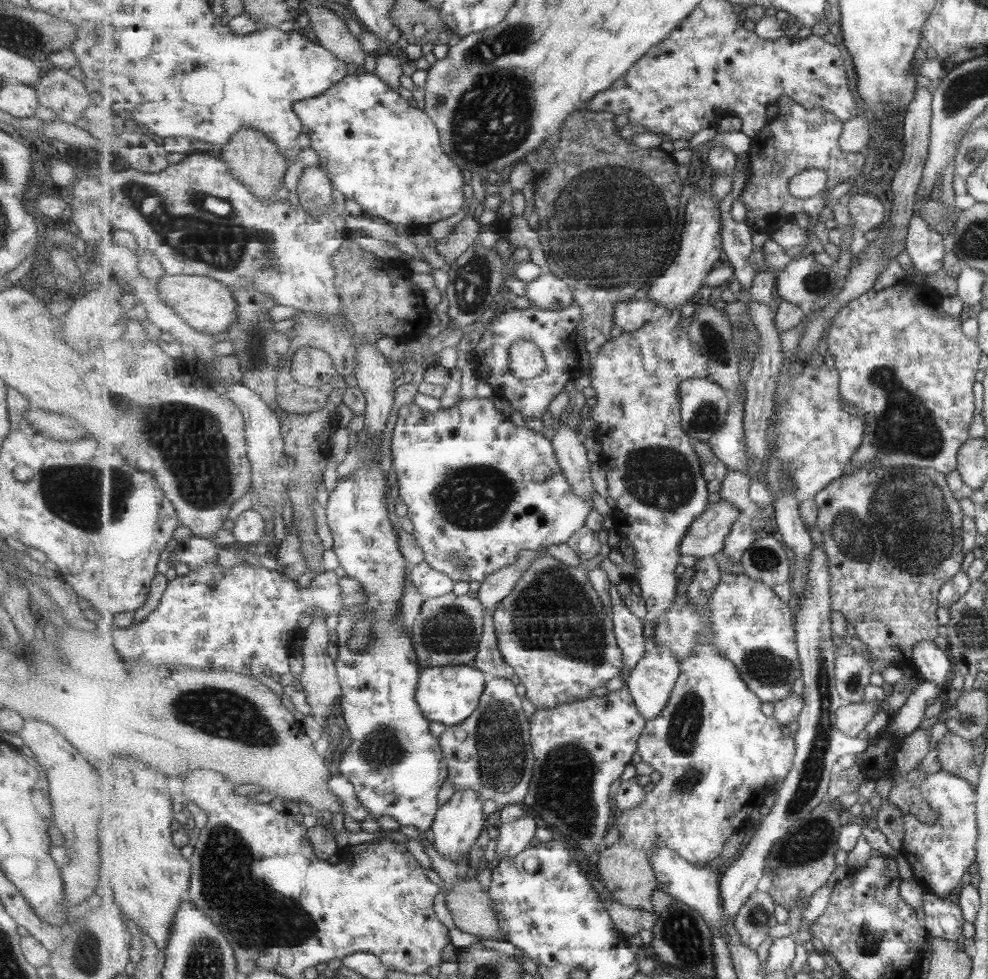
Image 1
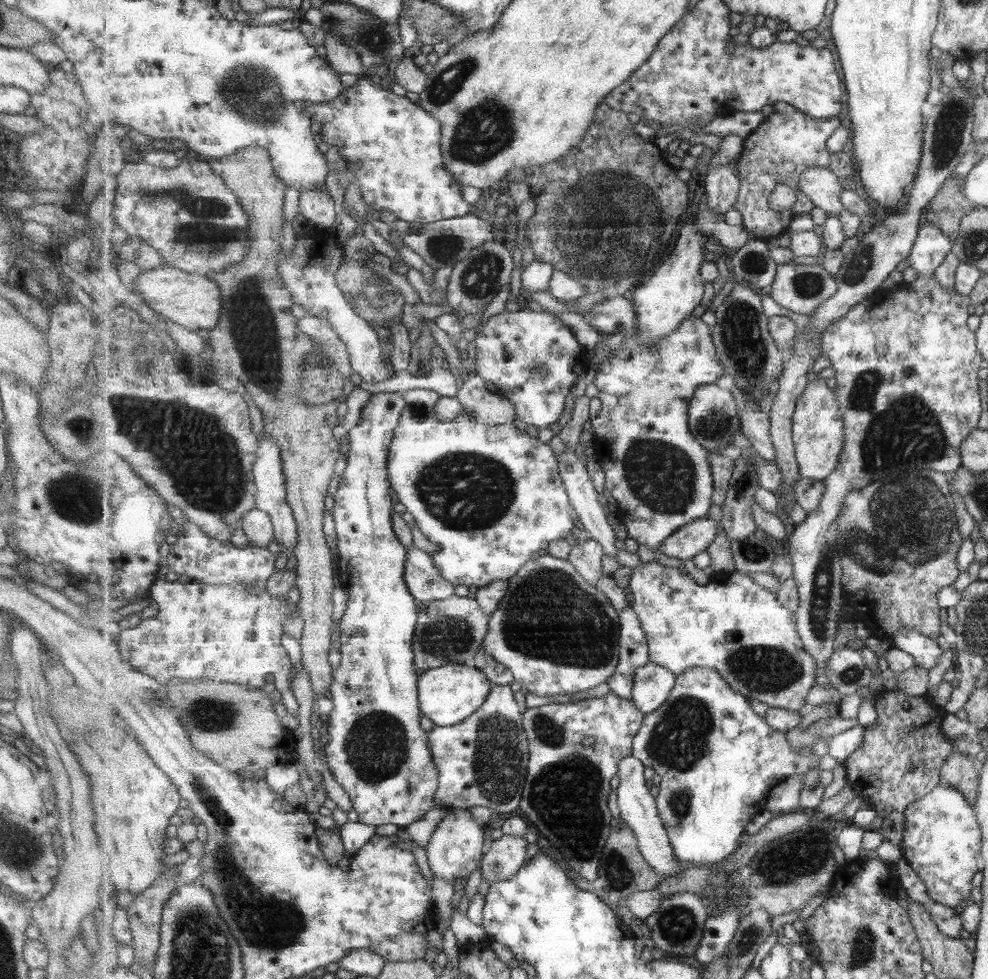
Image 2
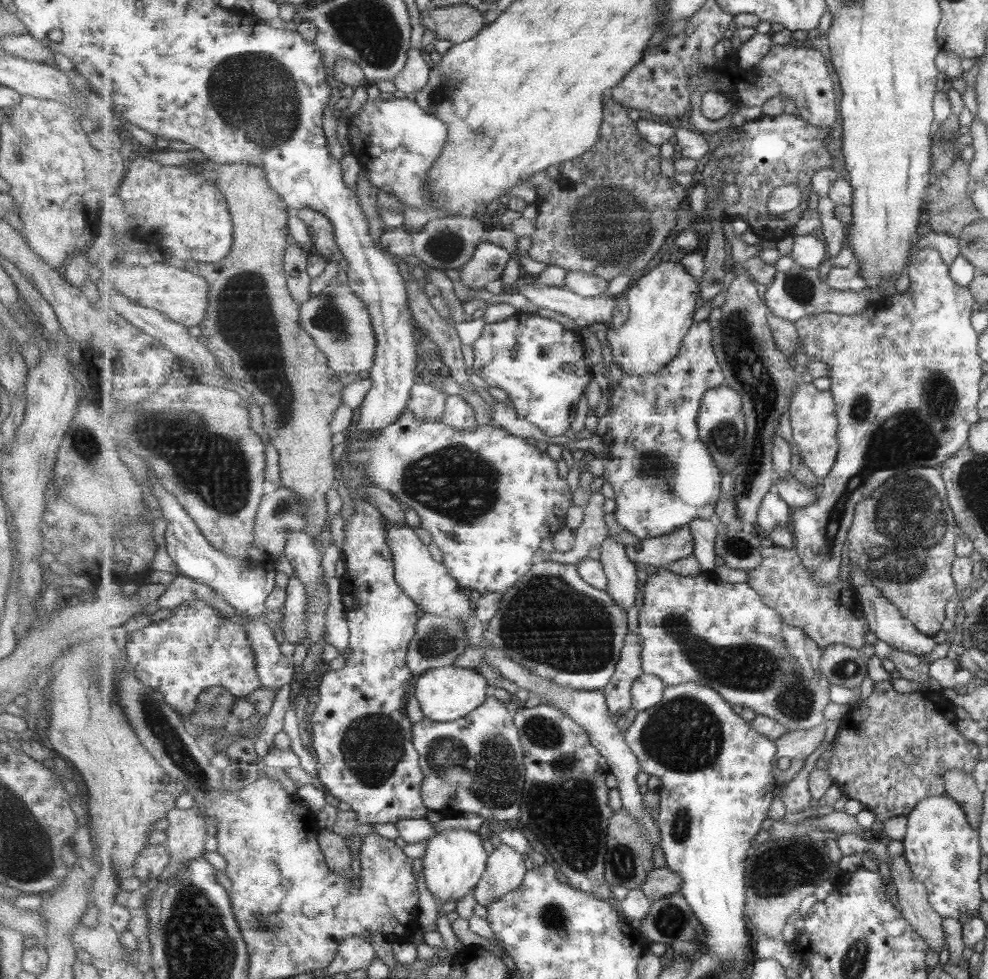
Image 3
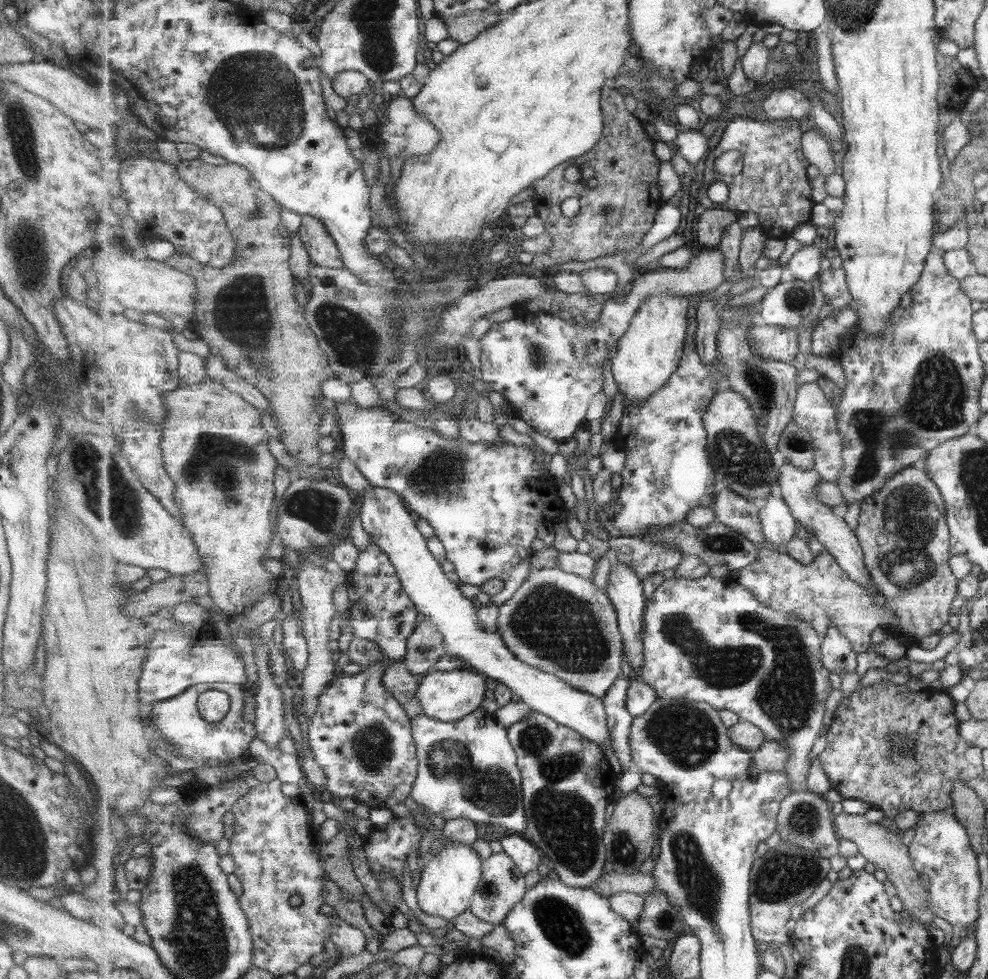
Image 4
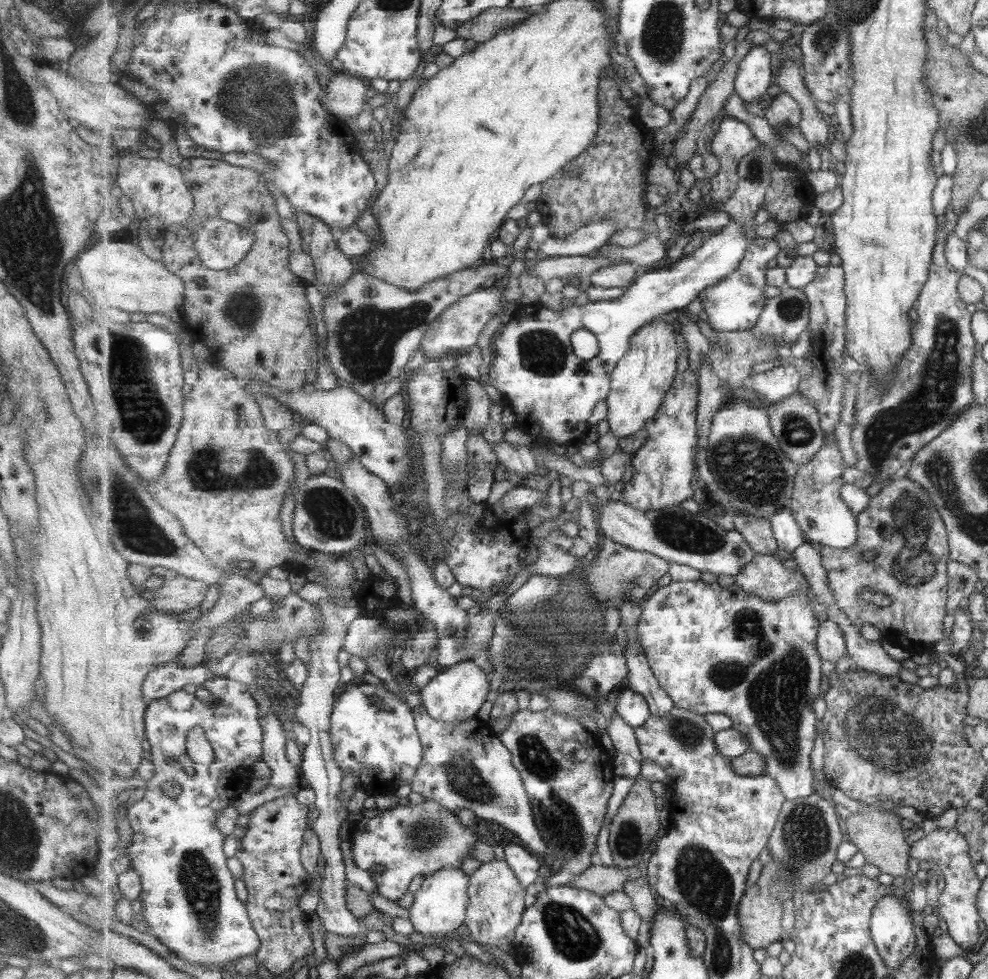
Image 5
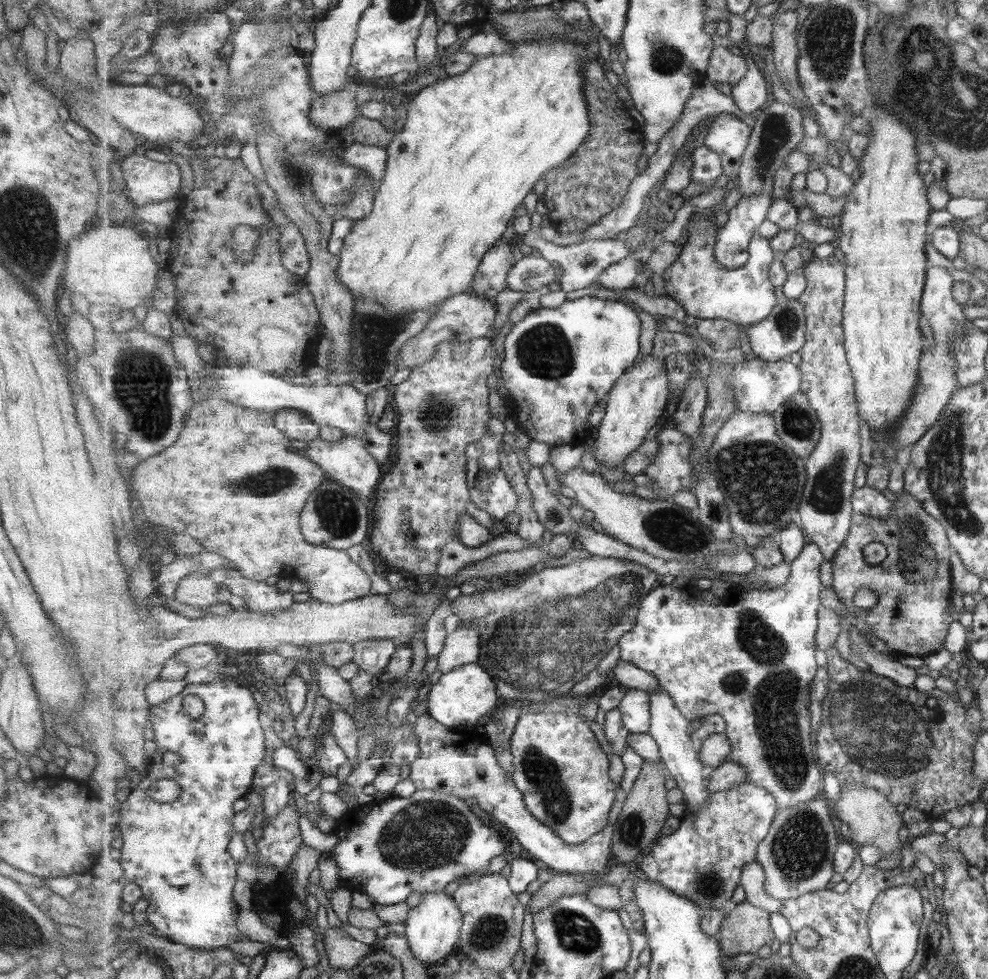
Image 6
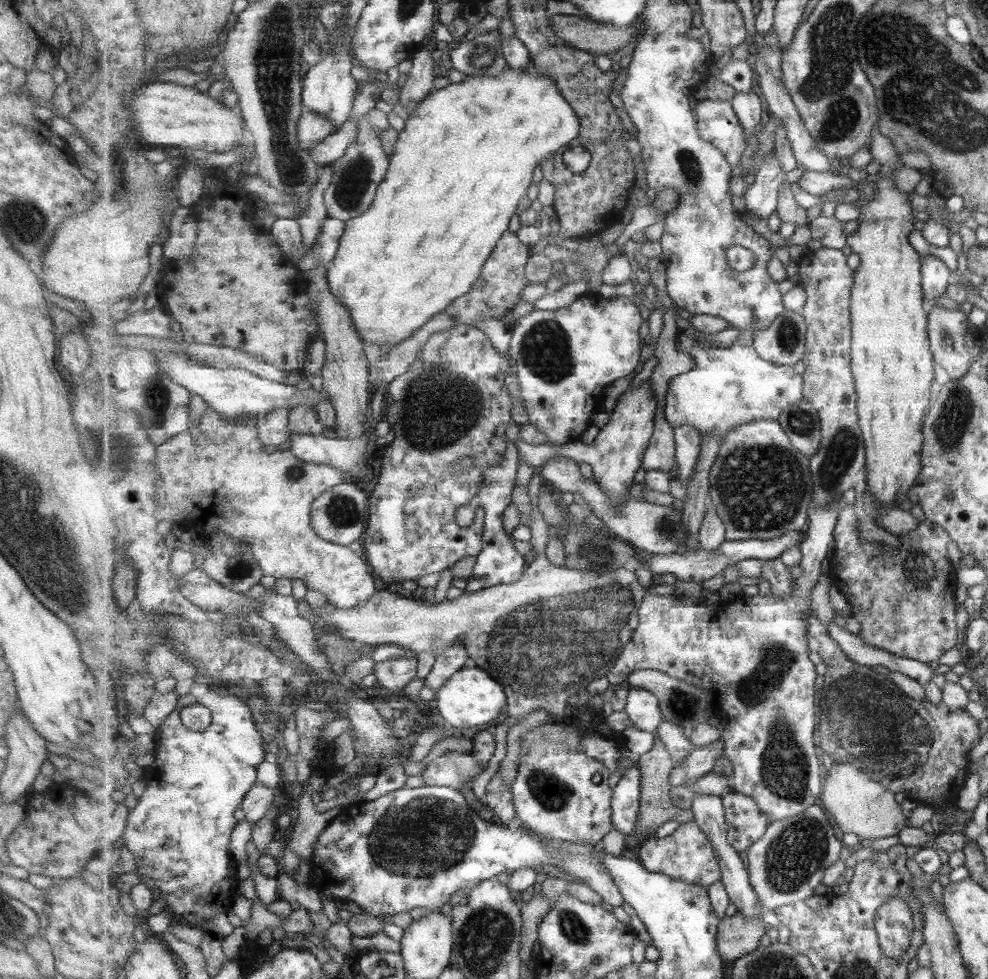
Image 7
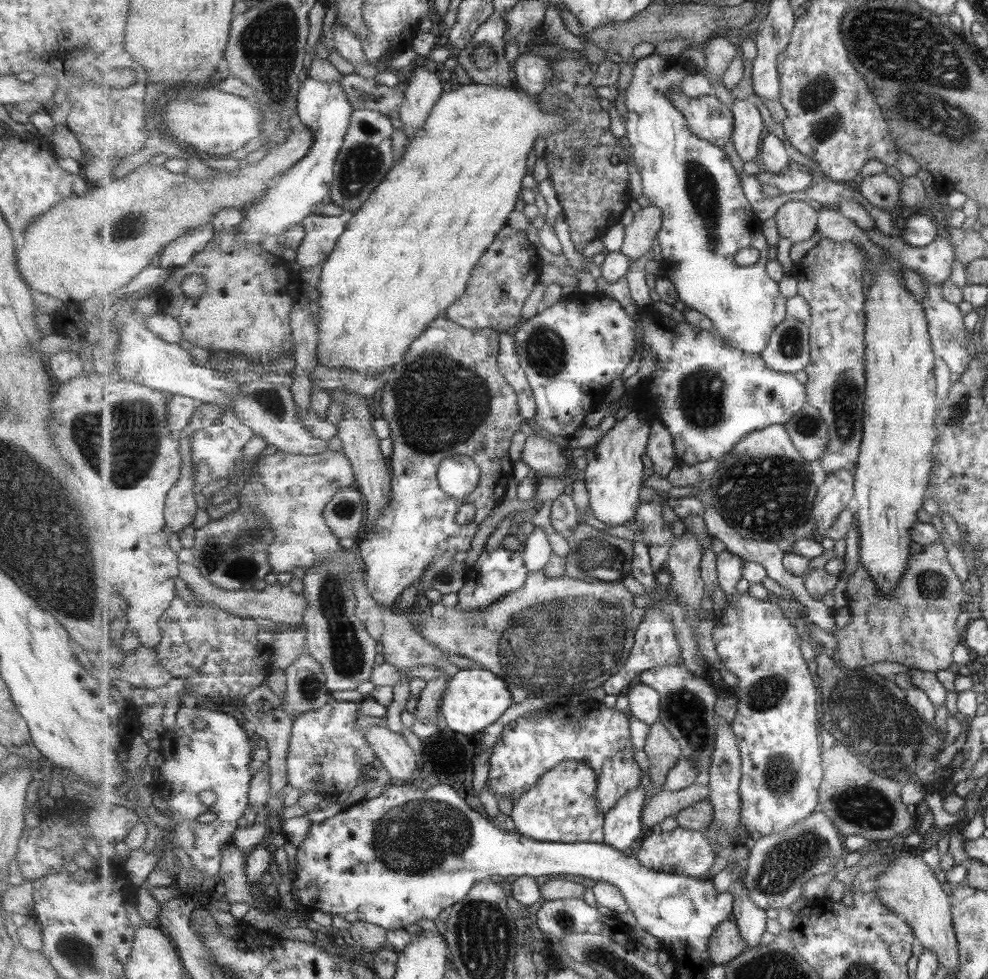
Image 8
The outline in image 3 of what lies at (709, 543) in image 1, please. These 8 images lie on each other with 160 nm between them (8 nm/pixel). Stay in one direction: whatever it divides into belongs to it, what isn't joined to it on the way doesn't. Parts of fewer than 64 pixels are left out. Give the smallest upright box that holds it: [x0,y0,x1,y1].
[626,524,695,569]

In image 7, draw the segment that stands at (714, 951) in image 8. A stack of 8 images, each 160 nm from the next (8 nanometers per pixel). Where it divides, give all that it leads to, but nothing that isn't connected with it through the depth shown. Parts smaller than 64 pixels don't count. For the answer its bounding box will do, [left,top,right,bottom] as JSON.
[718,911,766,963]

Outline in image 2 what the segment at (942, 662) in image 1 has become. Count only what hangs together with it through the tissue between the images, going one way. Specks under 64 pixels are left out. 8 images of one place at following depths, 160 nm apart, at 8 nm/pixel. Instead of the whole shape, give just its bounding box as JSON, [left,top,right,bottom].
[892,628,942,670]

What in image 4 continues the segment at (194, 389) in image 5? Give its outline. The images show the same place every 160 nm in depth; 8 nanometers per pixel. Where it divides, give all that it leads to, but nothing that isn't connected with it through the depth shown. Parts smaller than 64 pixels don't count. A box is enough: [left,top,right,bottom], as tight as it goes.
[162,375,278,619]

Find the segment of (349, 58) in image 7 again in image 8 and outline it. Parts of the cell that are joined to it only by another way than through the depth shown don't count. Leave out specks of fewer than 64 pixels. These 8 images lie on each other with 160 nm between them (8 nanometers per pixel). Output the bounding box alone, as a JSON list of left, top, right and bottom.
[234,80,354,244]

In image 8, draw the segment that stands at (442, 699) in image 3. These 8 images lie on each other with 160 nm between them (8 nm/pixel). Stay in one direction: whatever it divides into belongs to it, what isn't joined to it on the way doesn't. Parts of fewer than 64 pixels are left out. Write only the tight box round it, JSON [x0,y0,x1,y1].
[441,665,513,735]

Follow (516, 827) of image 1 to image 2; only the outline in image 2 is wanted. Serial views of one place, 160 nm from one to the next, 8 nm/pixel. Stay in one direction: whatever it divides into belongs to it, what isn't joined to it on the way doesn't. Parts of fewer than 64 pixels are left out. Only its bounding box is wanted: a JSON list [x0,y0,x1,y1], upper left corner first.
[481,835,527,886]

